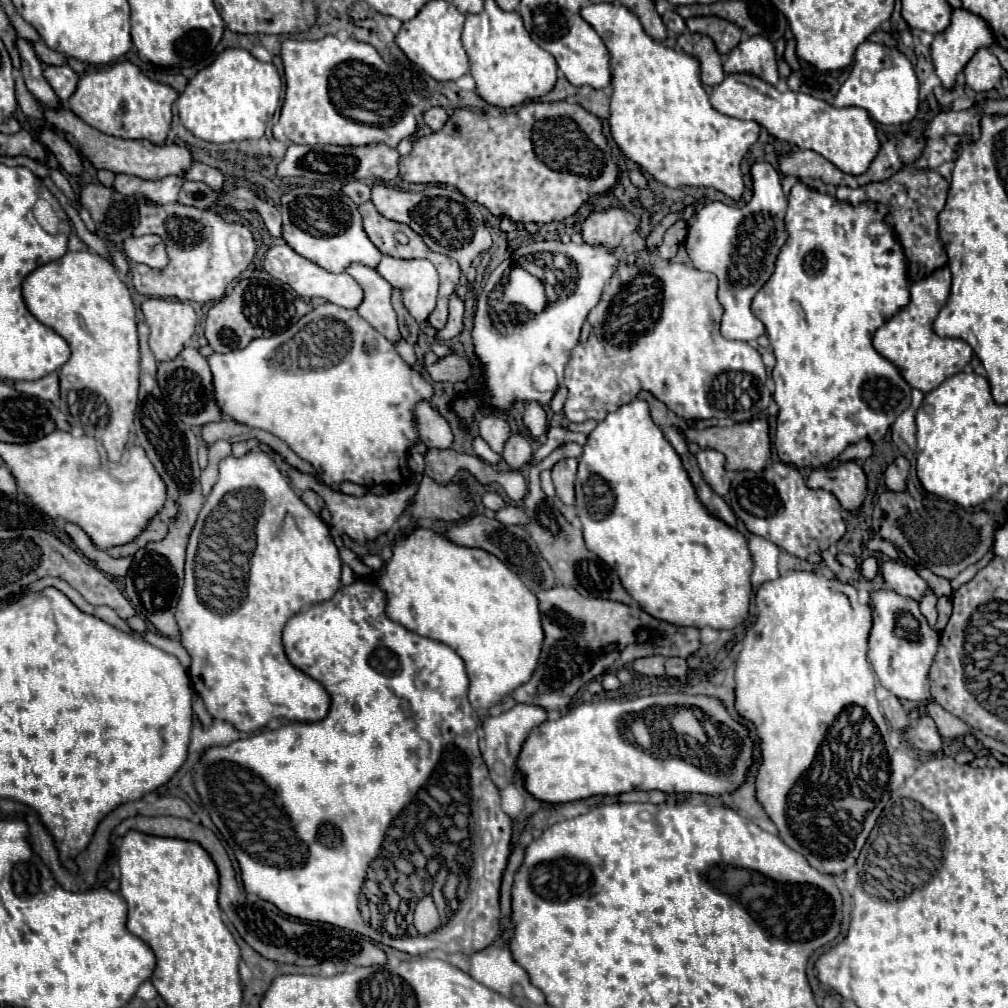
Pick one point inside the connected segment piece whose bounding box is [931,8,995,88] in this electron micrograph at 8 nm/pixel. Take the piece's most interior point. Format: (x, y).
(951, 49)

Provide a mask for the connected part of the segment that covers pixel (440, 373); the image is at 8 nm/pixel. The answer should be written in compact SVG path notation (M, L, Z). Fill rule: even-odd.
M447 354L443 358L439 358L435 364L425 366L423 368L425 374L431 380L449 380L449 382L457 382L457 380L465 380L469 378L469 364L459 358L457 354Z

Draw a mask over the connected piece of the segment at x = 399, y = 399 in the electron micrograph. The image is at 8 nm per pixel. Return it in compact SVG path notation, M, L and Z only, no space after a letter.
M335 304L317 306L279 338L255 338L247 348L211 354L207 362L221 414L245 426L267 430L287 442L299 458L317 470L327 486L343 480L363 486L401 484L409 476L407 450L417 442L413 406L417 400L429 400L433 386L421 372L405 364L393 344L373 330L357 310Z

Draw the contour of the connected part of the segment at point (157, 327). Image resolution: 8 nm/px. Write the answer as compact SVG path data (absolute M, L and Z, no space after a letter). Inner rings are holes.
M147 298L141 310L151 328L149 348L157 362L175 358L195 332L197 316L193 306L181 300Z

